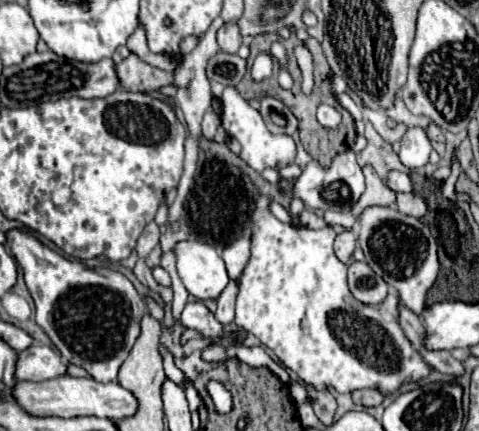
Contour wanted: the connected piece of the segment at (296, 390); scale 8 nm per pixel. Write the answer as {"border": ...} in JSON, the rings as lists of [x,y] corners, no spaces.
{"border":[[[290,382],[288,392],[290,392],[290,400],[292,400],[296,406],[300,406],[300,404],[304,404],[304,402],[314,404],[314,400],[308,396],[306,386],[304,386],[304,384],[300,384],[300,382]]]}

